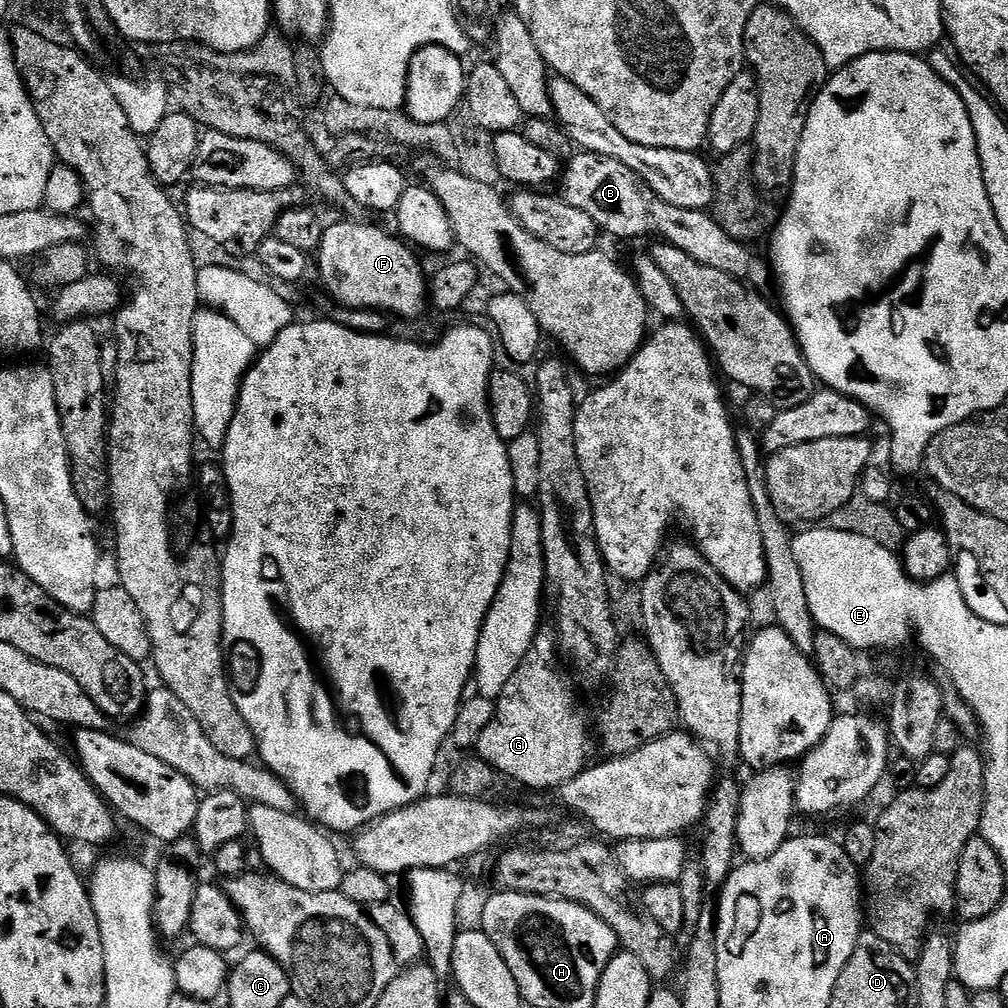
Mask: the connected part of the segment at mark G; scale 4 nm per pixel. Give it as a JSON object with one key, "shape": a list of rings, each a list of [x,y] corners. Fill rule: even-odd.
{"shape":[[[541,627],[536,634],[536,641],[532,650],[522,658],[522,666],[510,678],[506,690],[502,690],[496,704],[496,719],[490,722],[480,735],[475,751],[479,759],[485,760],[492,768],[496,769],[501,777],[509,776],[528,788],[552,788],[559,790],[566,782],[578,778],[589,767],[588,755],[594,748],[594,736],[590,731],[590,716],[584,713],[576,692],[568,688],[564,681],[564,672],[560,669],[561,657],[558,655],[558,636],[551,627]]]}

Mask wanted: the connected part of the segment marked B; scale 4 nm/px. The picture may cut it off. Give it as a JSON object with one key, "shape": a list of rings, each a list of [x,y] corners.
{"shape":[[[577,151],[563,165],[558,192],[567,204],[574,206],[574,210],[582,210],[582,214],[594,218],[601,233],[608,235],[609,232],[620,240],[656,236],[652,238],[678,246],[678,250],[690,254],[694,262],[702,262],[702,266],[714,266],[714,270],[722,270],[722,274],[730,274],[730,278],[741,280],[750,288],[764,290],[768,283],[773,283],[774,273],[769,261],[751,252],[753,249],[747,243],[732,238],[712,214],[682,210],[682,206],[670,206],[670,202],[662,202],[662,198],[644,187],[625,164],[618,162],[618,158]]]}

